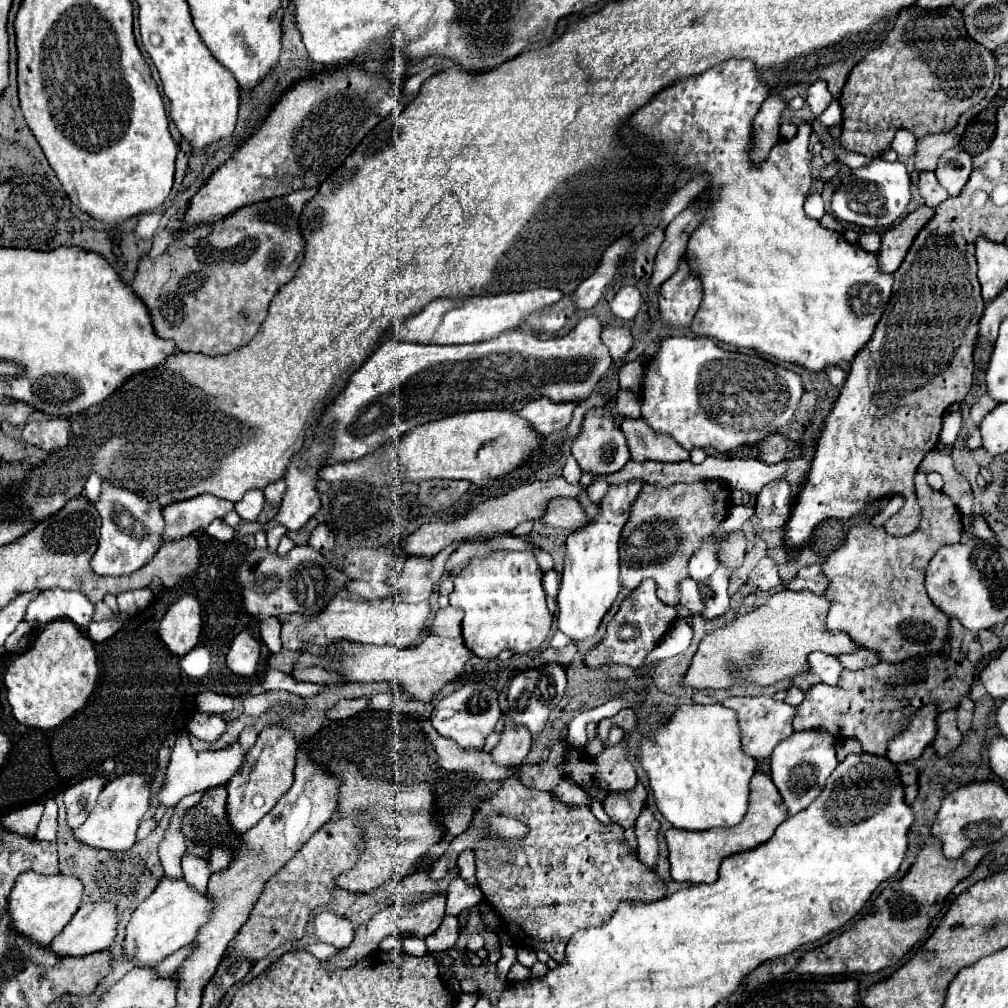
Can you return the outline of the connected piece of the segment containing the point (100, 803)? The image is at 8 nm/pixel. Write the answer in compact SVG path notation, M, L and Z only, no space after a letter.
M127 773L125 777L117 777L105 785L93 811L89 813L87 821L75 829L75 839L93 849L107 849L107 851L125 851L131 849L135 843L135 833L139 827L141 817L147 813L151 801L149 781L137 773Z

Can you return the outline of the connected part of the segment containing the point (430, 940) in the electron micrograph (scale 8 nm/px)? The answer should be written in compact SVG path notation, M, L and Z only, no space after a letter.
M447 915L443 919L443 923L439 925L439 929L425 939L427 949L431 953L439 953L439 951L451 949L455 945L455 941L457 941L457 935L459 935L459 921L457 921L457 917Z

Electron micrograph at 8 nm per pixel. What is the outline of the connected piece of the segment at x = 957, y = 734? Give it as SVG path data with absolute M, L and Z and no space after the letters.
M955 709L943 711L937 717L937 737L933 739L933 749L937 755L947 755L961 743L961 731L955 723Z

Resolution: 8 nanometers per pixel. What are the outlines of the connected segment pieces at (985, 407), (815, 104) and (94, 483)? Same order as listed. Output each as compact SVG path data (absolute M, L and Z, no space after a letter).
M981 395L981 397L973 403L973 407L971 407L971 419L973 419L973 423L979 425L981 419L983 419L995 405L997 405L997 403L995 403L989 395Z
M823 79L815 81L815 83L807 89L807 103L809 103L809 107L811 107L811 111L813 111L815 117L817 117L817 113L821 113L823 109L827 109L831 101L833 101L833 95L829 93L829 87L827 87L827 83L825 83Z
M91 475L85 485L85 497L91 501L99 501L101 497L101 479L97 479L95 475Z

